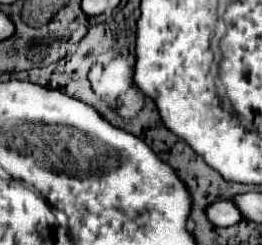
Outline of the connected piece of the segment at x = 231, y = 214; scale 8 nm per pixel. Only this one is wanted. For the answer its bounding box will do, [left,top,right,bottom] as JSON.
[206,199,242,227]

